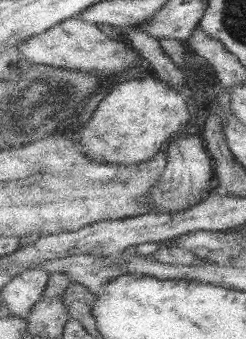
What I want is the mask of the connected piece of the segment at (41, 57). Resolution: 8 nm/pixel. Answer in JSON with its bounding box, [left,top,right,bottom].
[18,17,145,76]

